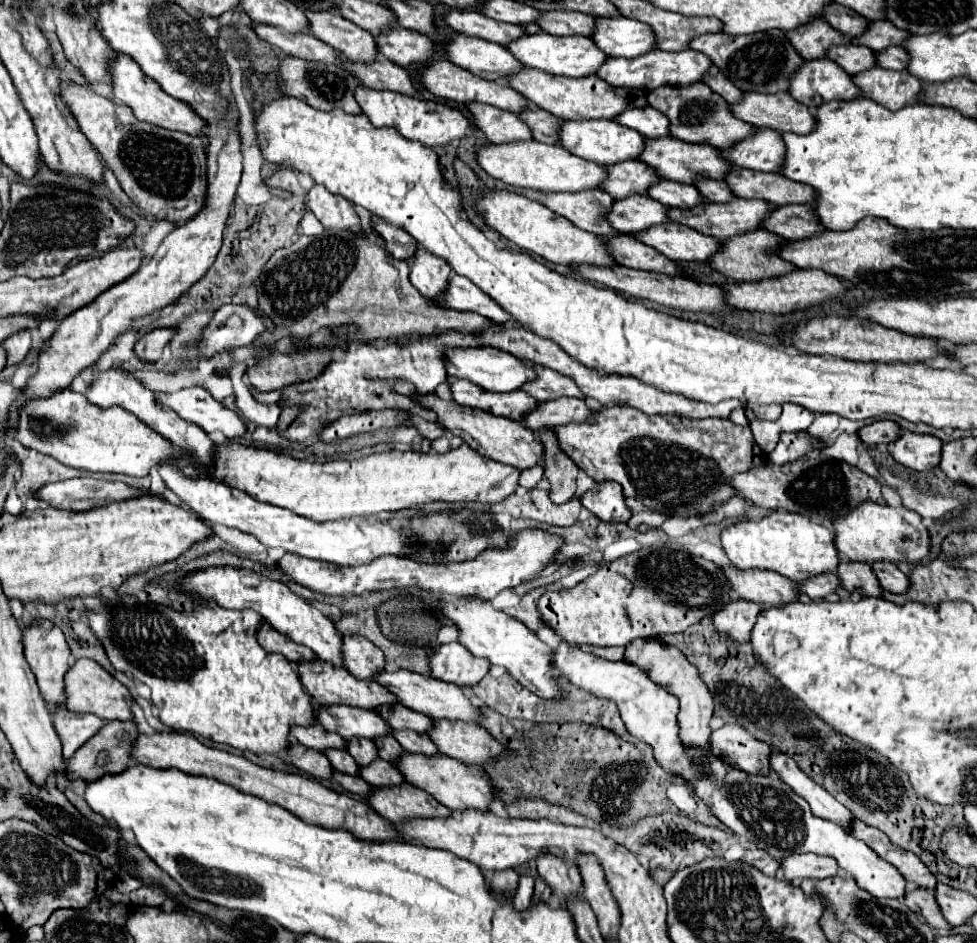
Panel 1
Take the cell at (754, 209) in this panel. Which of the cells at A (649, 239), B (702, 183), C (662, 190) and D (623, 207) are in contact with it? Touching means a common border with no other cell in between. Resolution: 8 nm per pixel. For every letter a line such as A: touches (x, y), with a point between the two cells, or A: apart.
A: touches (695, 230)
B: touches (718, 202)
C: touches (686, 207)
D: touches (666, 215)

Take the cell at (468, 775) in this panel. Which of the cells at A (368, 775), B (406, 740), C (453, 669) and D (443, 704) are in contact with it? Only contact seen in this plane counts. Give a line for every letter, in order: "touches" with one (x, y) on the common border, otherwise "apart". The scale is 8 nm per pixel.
A: touches (399, 771)
B: touches (420, 752)
C: apart
D: apart

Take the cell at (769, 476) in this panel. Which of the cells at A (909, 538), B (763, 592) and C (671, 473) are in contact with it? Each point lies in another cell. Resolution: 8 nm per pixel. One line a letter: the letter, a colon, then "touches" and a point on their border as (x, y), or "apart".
A: touches (858, 504)
B: apart
C: touches (733, 477)

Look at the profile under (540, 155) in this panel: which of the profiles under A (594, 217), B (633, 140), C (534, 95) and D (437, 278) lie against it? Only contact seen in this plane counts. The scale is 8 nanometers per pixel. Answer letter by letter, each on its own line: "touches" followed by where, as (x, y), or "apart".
A: touches (571, 191)
B: touches (578, 156)
C: apart
D: apart

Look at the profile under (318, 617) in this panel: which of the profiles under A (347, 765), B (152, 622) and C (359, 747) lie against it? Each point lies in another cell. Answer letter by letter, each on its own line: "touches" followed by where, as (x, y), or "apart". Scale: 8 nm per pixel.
A: apart
B: touches (241, 609)
C: apart

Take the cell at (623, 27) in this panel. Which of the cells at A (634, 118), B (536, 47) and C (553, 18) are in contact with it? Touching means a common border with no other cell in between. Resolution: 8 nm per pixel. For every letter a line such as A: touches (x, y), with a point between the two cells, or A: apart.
A: apart
B: touches (597, 46)
C: touches (593, 26)

